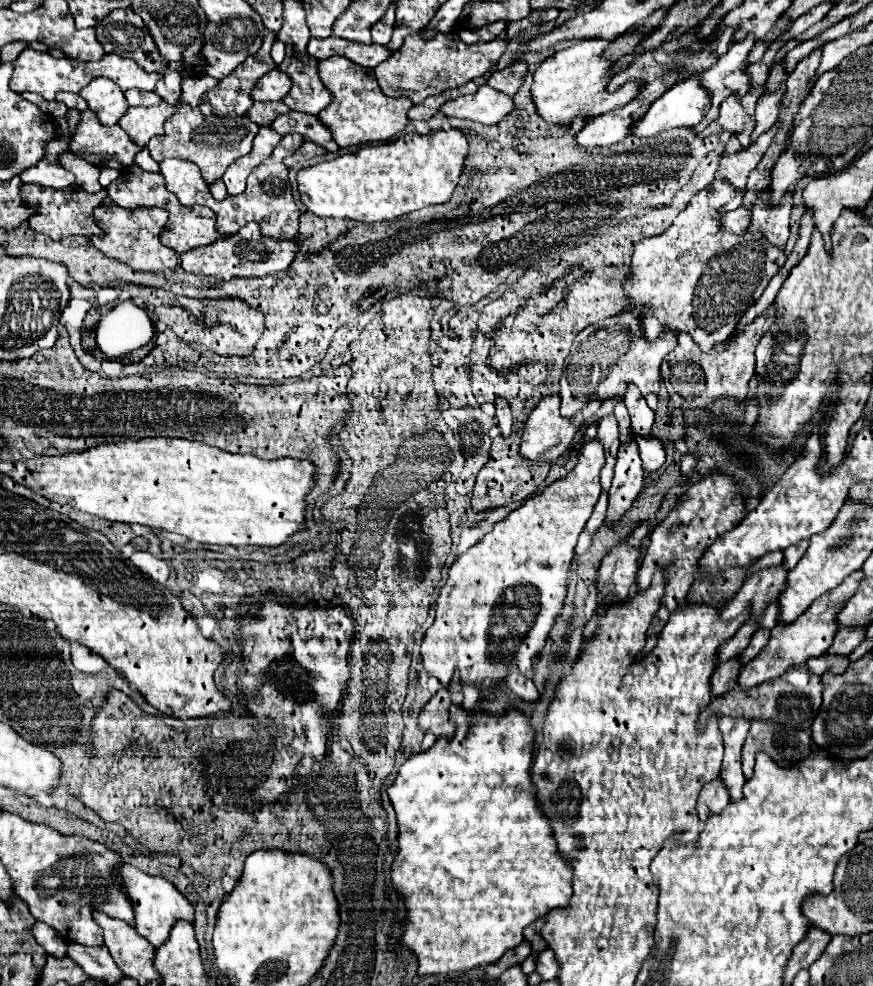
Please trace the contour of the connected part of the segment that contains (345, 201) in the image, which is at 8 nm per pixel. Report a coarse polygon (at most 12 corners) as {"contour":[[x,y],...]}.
{"contour":[[462,130],[404,134],[296,176],[316,216],[382,222],[450,200]]}

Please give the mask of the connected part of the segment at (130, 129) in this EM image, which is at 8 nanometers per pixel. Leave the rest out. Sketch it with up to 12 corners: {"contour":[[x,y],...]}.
{"contour":[[176,106],[128,108],[120,126],[138,146],[162,130]]}

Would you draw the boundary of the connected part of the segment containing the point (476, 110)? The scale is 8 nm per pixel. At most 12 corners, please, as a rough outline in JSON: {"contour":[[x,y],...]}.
{"contour":[[482,84],[472,96],[448,100],[440,114],[496,124],[510,96]]}

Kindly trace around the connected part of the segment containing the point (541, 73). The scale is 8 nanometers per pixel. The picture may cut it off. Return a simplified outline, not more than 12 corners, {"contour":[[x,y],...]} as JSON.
{"contour":[[606,40],[546,58],[530,88],[548,124],[594,118],[638,96],[606,92]]}

